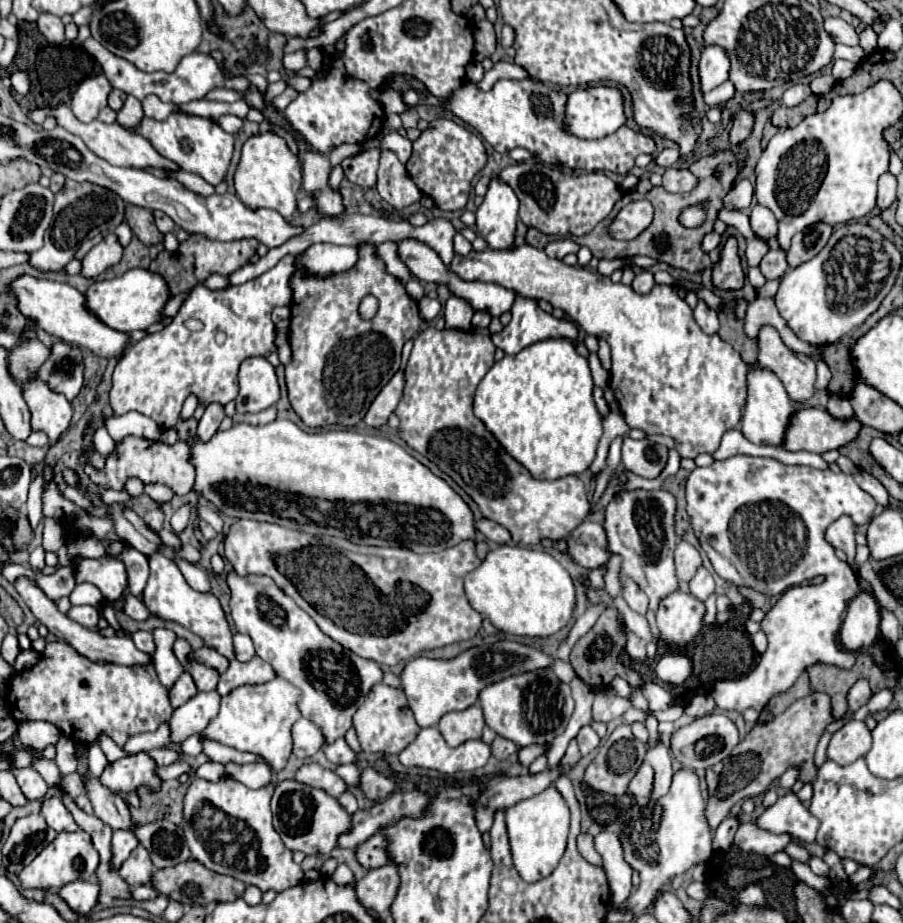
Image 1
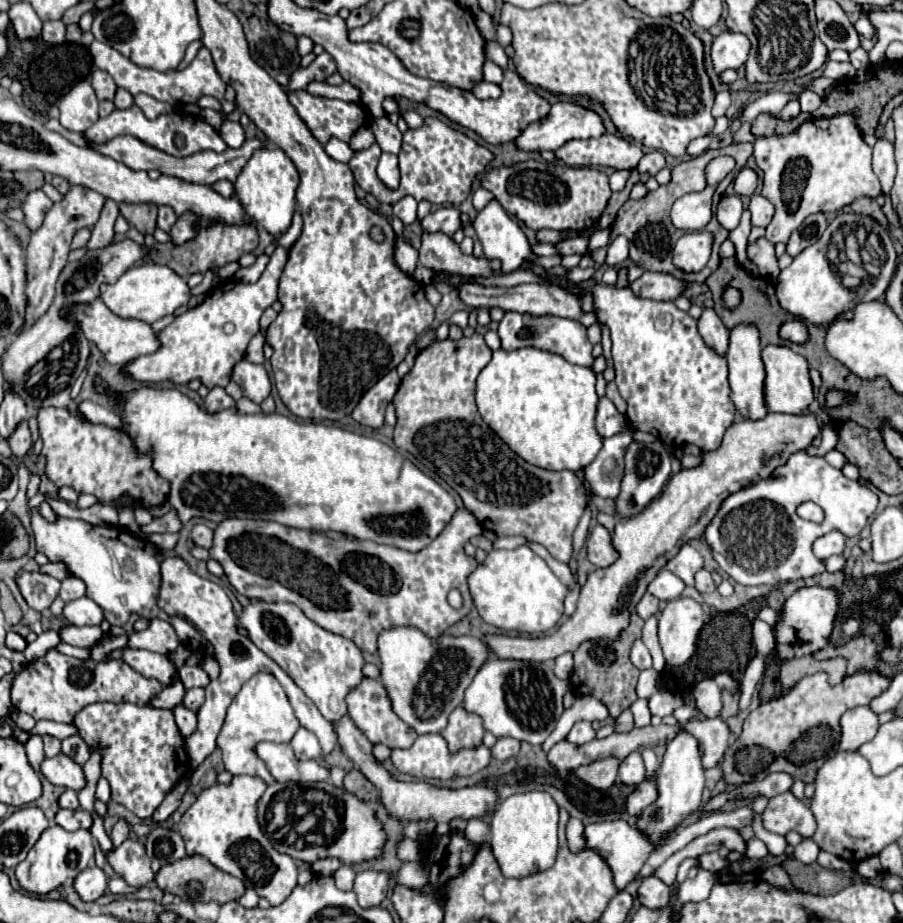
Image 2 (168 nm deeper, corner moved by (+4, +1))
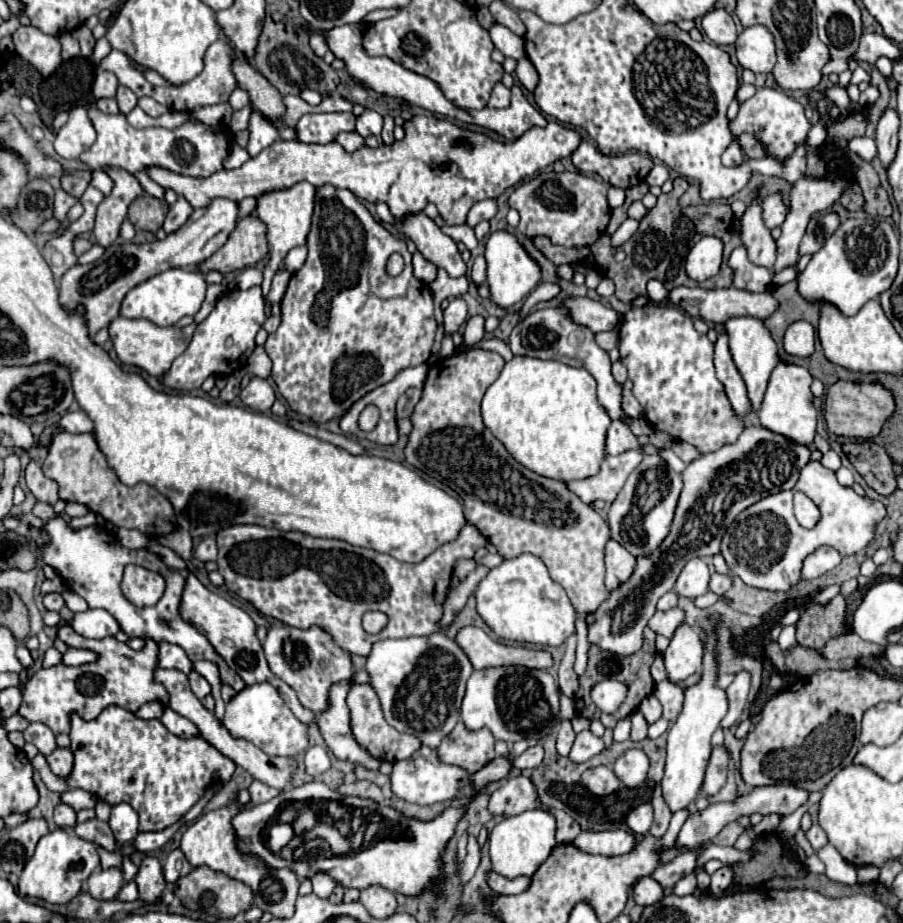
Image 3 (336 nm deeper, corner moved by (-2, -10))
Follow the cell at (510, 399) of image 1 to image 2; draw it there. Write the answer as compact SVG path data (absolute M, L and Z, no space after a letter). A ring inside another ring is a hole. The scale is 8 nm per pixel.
M498 348L492 356L492 360L486 364L486 368L480 372L478 376L478 382L476 382L476 404L478 404L478 412L482 416L482 420L520 456L524 458L526 462L530 464L536 464L540 468L548 468L548 470L572 470L572 472L578 472L582 468L586 468L600 452L602 448L602 438L600 434L596 432L596 426L594 426L594 416L596 416L596 406L598 406L598 394L596 394L596 374L590 370L590 368L584 368L584 366L572 366L570 362L566 362L562 356L556 356L556 354L550 354L550 352L544 352L544 350L538 350L538 348L518 348L518 350L504 350L504 348Z

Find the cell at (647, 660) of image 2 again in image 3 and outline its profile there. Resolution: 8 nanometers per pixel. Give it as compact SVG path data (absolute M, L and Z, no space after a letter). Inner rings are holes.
M658 655L656 659L654 659L654 663L652 663L652 679L656 681L656 683L660 683L660 681L664 681L666 679L666 667L664 667L664 661L662 661L662 657Z

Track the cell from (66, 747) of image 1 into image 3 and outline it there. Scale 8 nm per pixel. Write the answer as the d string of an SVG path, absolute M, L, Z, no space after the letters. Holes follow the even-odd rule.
M42 723L28 725L24 729L24 739L26 739L26 743L34 743L42 755L50 755L58 747L54 733L46 725L42 725Z

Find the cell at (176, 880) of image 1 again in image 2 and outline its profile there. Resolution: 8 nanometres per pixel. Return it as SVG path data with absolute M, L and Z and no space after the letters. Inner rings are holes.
M186 856L174 864L166 864L164 868L160 868L160 872L156 874L156 880L160 890L170 892L174 896L180 896L186 902L218 902L218 904L226 904L232 900L238 900L244 894L244 882L218 870L212 862L208 862L204 856Z

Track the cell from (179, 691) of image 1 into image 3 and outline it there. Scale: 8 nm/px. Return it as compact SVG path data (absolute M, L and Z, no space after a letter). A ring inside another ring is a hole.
M158 701L146 703L146 705L142 705L142 707L136 711L136 715L138 715L140 719L160 719L162 713L164 713L164 707L162 707Z

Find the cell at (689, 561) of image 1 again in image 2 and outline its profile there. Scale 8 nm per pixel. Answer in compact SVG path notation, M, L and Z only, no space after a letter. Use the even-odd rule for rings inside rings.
M684 544L680 552L668 562L668 570L682 578L688 586L694 586L694 574L702 568L702 556L690 544Z

